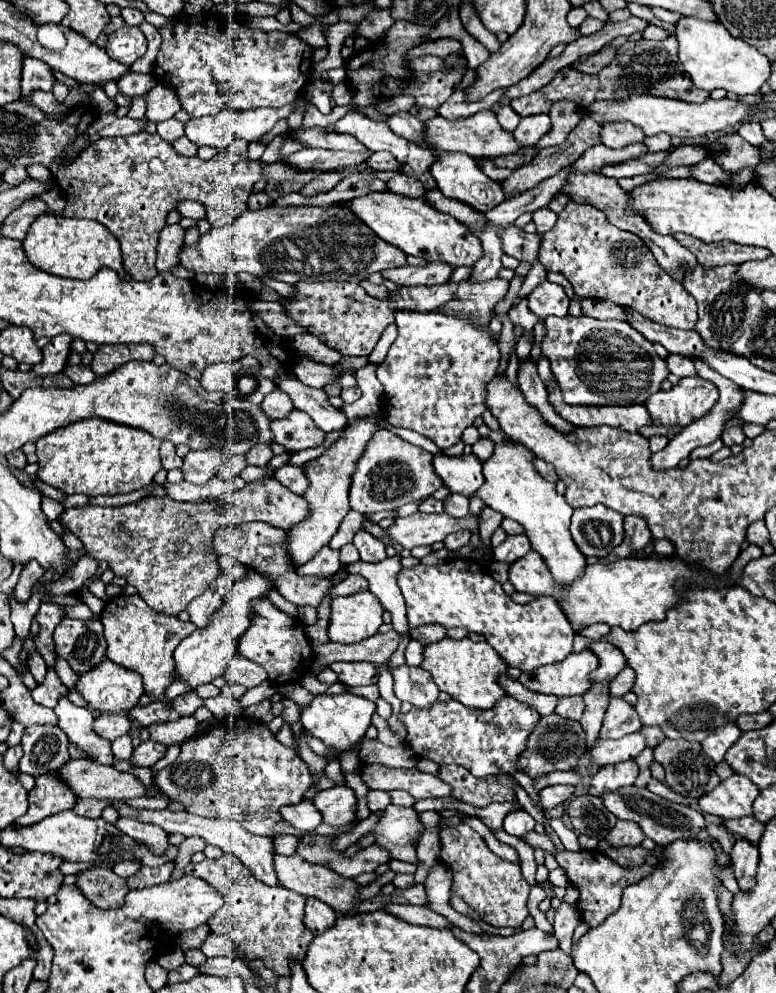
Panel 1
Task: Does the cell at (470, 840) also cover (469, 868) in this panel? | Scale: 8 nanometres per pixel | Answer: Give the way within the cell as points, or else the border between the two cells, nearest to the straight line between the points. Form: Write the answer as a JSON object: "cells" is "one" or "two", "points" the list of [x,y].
{"cells":"one","points":[[473,854]]}

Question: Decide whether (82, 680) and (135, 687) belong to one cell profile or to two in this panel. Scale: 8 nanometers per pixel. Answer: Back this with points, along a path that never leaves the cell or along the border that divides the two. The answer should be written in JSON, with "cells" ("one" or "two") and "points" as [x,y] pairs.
{"cells":"one","points":[[88,684],[119,680]]}

